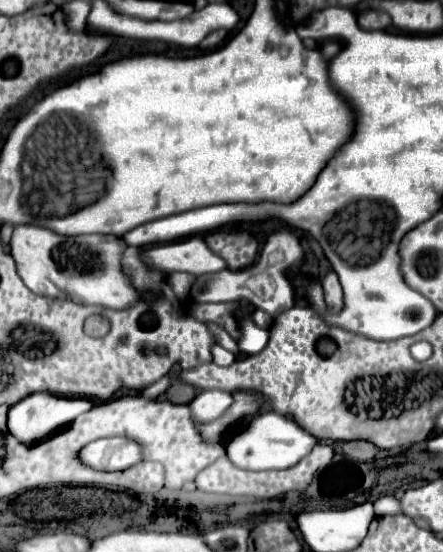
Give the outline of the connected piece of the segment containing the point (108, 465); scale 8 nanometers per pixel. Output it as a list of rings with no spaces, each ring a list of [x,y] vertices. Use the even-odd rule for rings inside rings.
[[[125,437],[99,439],[79,451],[79,461],[97,471],[119,471],[141,461],[139,445]]]

